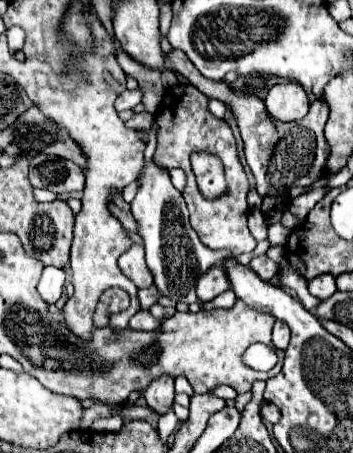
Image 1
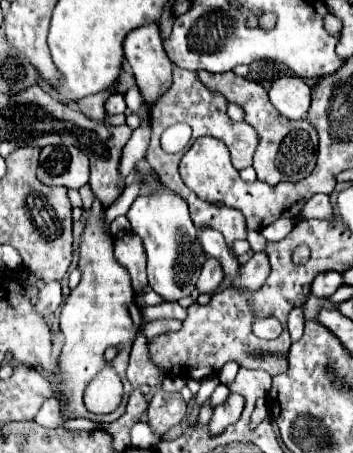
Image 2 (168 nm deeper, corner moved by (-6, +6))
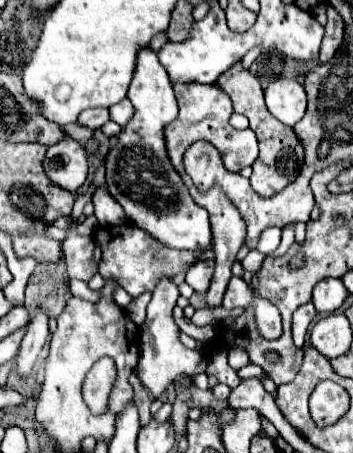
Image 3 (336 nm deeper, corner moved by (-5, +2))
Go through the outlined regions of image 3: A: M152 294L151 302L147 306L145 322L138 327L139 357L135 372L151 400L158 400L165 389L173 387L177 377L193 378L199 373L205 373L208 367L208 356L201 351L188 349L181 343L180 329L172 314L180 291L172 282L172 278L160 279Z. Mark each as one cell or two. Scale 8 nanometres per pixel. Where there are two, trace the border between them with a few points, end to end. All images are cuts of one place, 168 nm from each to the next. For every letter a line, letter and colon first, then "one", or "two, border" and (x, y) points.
A: one

